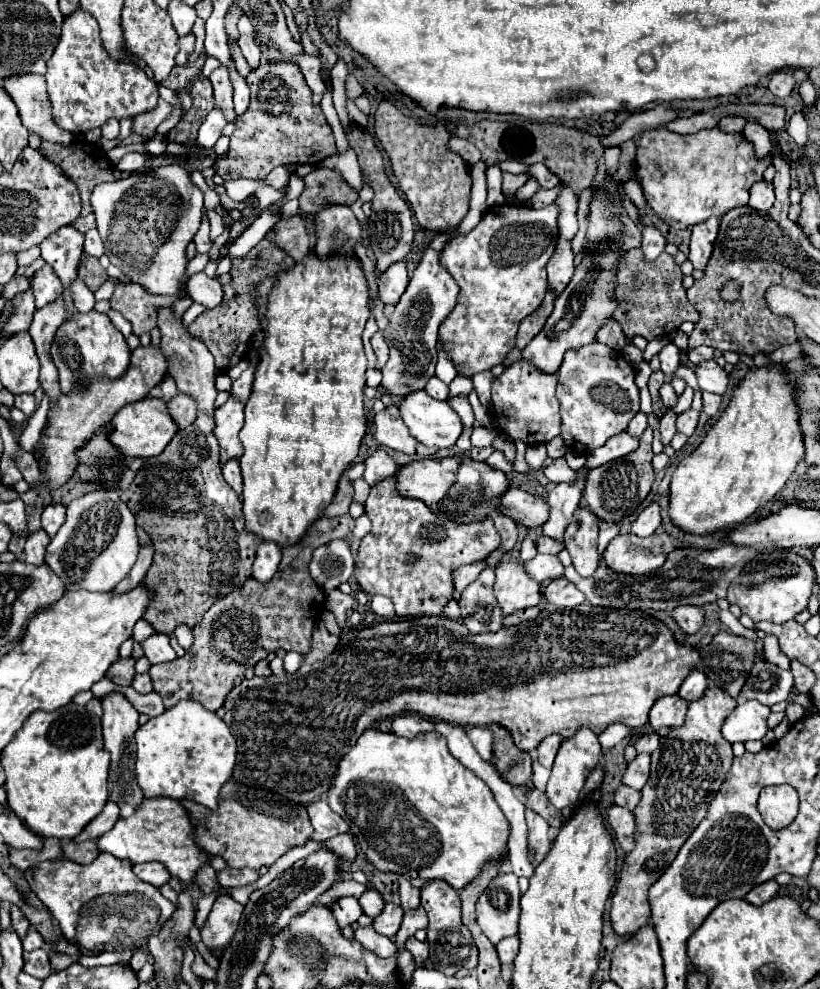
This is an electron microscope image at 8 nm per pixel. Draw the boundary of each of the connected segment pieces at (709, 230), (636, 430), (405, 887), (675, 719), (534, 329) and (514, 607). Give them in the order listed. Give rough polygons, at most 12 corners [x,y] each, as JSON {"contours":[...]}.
{"contours":[[[719,217],[691,231],[689,261],[705,269],[719,231]],[[643,411],[631,419],[627,433],[639,437],[647,427]],[[399,875],[399,897],[403,911],[419,907],[419,889]],[[663,697],[651,709],[649,725],[679,727],[685,723],[687,701]],[[551,287],[535,313],[521,321],[517,349],[543,329],[553,311],[555,293]],[[515,559],[495,567],[503,615],[533,607],[541,587]]]}

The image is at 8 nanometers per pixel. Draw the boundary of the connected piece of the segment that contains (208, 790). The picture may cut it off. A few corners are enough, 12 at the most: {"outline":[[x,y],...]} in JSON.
{"outline":[[181,701],[139,727],[145,797],[215,811],[237,761],[217,713]]}

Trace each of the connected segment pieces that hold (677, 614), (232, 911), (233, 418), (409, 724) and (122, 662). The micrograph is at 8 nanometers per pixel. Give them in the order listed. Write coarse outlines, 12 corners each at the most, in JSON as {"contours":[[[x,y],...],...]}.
{"contours":[[[675,607],[671,617],[685,635],[703,625],[703,609]],[[229,895],[213,903],[201,939],[223,947],[235,935],[243,905]],[[229,397],[215,409],[221,463],[239,459],[243,403]],[[415,713],[393,717],[395,735],[413,739],[421,731],[433,731],[427,717]],[[119,659],[105,675],[121,687],[135,677],[135,661]]]}

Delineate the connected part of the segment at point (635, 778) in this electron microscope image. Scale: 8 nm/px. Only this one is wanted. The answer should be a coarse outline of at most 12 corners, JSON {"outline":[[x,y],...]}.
{"outline":[[647,753],[627,765],[621,783],[641,791],[649,777]]}

